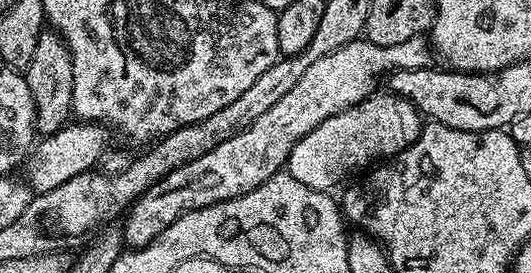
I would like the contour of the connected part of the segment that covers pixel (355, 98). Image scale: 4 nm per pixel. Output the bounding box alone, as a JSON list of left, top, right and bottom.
[124,36,431,248]

